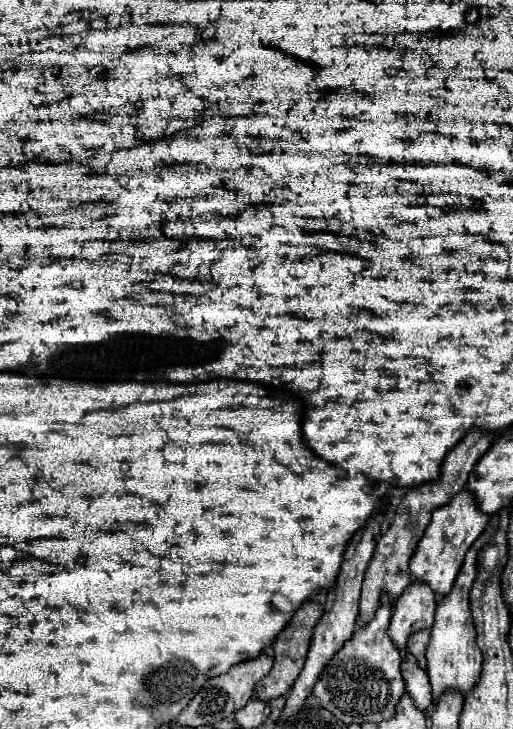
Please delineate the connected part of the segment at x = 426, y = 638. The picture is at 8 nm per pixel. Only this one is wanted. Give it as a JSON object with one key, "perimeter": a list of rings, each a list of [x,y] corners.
{"perimeter":[[[420,630],[412,638],[408,638],[408,652],[412,652],[418,660],[418,666],[426,670],[426,648],[430,642],[430,630]]]}

